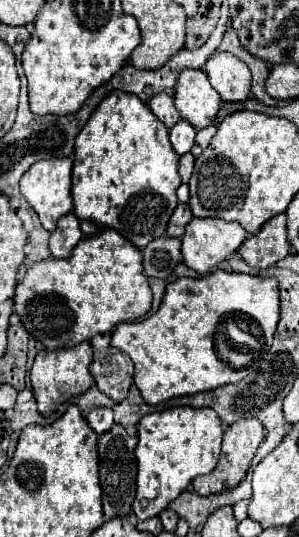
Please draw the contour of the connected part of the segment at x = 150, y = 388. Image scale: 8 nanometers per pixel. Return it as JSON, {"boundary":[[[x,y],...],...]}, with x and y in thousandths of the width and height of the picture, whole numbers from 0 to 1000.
{"boundary":[[[719,501],[692,508],[686,516],[659,520],[625,520],[605,516],[579,527],[559,531],[545,564],[525,583],[512,583],[498,594],[452,598],[452,601],[398,601],[378,616],[371,646],[405,650],[425,657],[452,680],[452,698],[445,709],[458,724],[472,728],[472,739],[485,743],[492,754],[525,754],[562,747],[579,739],[645,736],[666,728],[706,728],[719,721],[746,721],[766,713],[793,713],[833,698],[833,687],[779,687],[759,676],[732,672],[712,642],[712,624],[732,594],[753,583],[773,579],[813,579],[833,590],[846,590],[866,601],[860,628],[913,628],[926,598],[933,598],[933,527],[900,516],[853,516],[853,512],[819,512],[819,508],[759,508],[746,501]]]}

